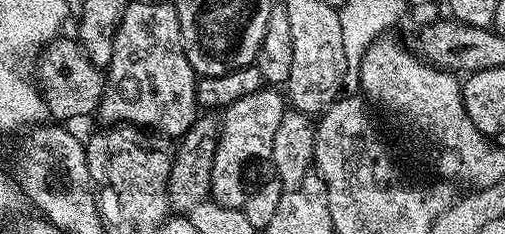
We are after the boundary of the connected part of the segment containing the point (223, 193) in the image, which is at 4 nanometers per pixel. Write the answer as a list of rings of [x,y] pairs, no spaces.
[[[263,87],[256,91],[256,95],[236,99],[236,103],[232,103],[221,114],[210,184],[210,197],[220,203],[220,207],[242,209],[245,206],[248,188],[246,189],[245,183],[242,182],[242,172],[253,157],[270,157],[272,143],[276,139],[276,127],[280,127],[280,119],[287,109],[287,102],[277,88]]]

